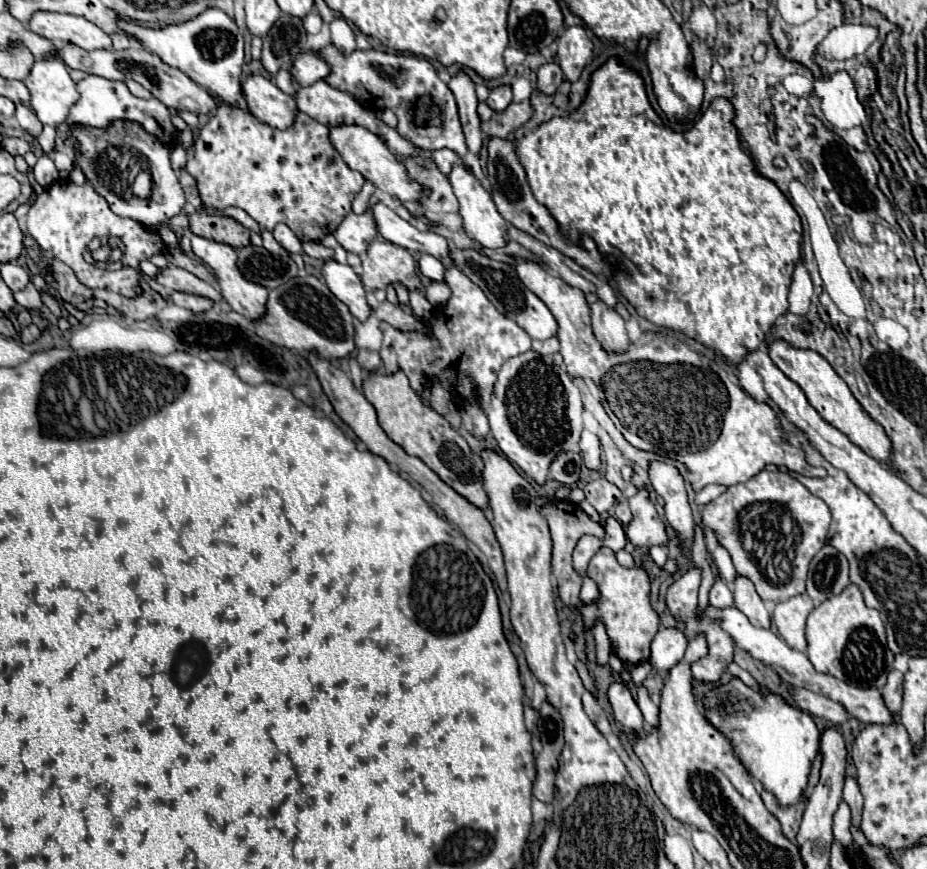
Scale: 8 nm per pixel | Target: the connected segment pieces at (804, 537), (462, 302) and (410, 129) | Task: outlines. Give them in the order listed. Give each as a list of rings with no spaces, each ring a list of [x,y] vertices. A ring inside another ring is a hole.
[[[761,470],[743,484],[729,486],[725,494],[703,508],[703,528],[715,532],[729,550],[735,570],[747,576],[765,602],[781,602],[805,592],[809,562],[823,548],[831,512],[803,484],[789,474]],[[745,542],[751,542],[745,546]]]
[[[455,266],[445,272],[445,282],[449,284],[453,294],[449,302],[433,314],[431,322],[427,322],[431,334],[401,332],[385,322],[381,324],[381,360],[387,372],[395,372],[397,368],[401,368],[417,394],[421,394],[425,378],[437,376],[439,380],[449,382],[453,386],[453,392],[459,400],[465,400],[475,394],[479,404],[487,408],[499,368],[507,358],[531,350],[531,338],[523,328],[517,326],[517,322],[501,314],[485,296],[485,292],[477,288],[477,284],[473,284]]]
[[[333,44],[321,48],[319,52],[321,60],[325,60],[329,68],[333,68],[325,82],[341,92],[349,92],[367,110],[377,112],[383,108],[391,108],[399,118],[397,132],[413,146],[425,148],[429,152],[449,148],[457,156],[465,156],[467,144],[461,132],[455,96],[449,86],[439,78],[437,70],[429,60],[411,54],[383,52],[375,48],[343,54],[337,52]]]

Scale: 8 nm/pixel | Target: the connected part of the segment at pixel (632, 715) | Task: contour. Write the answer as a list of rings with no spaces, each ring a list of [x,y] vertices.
[[[613,682],[609,686],[609,702],[611,702],[615,718],[621,722],[623,730],[633,730],[633,732],[643,730],[643,726],[645,726],[643,714],[625,684]]]

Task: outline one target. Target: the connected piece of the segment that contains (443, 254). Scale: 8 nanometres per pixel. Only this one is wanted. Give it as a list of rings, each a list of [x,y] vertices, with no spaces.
[[[385,204],[373,206],[373,218],[379,228],[379,234],[397,244],[407,248],[409,252],[425,252],[437,258],[445,266],[453,266],[451,258],[451,242],[445,236],[439,236],[435,232],[421,232],[419,228],[411,226],[407,220],[397,216],[391,208]]]

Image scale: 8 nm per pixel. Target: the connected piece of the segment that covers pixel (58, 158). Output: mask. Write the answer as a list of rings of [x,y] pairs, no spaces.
[[[56,151],[53,156],[53,161],[59,171],[66,170],[70,172],[71,170],[75,169],[73,167],[73,157],[63,152]]]

